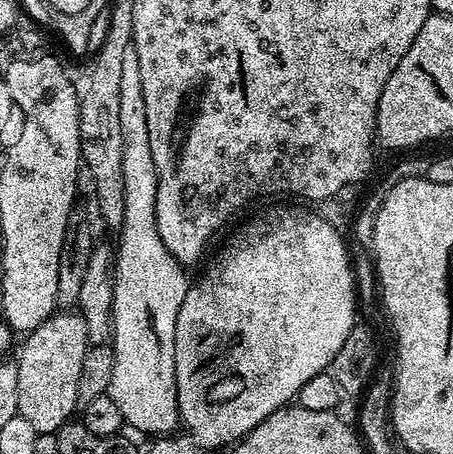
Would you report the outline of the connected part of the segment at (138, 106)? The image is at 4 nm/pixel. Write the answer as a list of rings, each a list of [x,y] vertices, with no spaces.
[[[133,50],[124,54],[124,68],[121,71],[120,81],[120,125],[121,141],[123,142],[123,178],[124,178],[124,220],[120,231],[117,233],[116,255],[114,258],[114,315],[112,317],[112,347],[114,350],[114,365],[112,366],[112,382],[108,394],[112,402],[120,410],[123,421],[130,424],[138,432],[151,432],[151,437],[162,438],[167,434],[179,431],[180,417],[178,414],[178,391],[176,390],[176,314],[180,314],[180,306],[184,306],[184,294],[191,286],[191,281],[186,280],[187,269],[179,263],[160,242],[160,230],[156,230],[156,190],[158,179],[156,178],[156,162],[152,162],[152,146],[148,146],[148,122],[144,114],[144,90],[140,86],[140,66]]]

